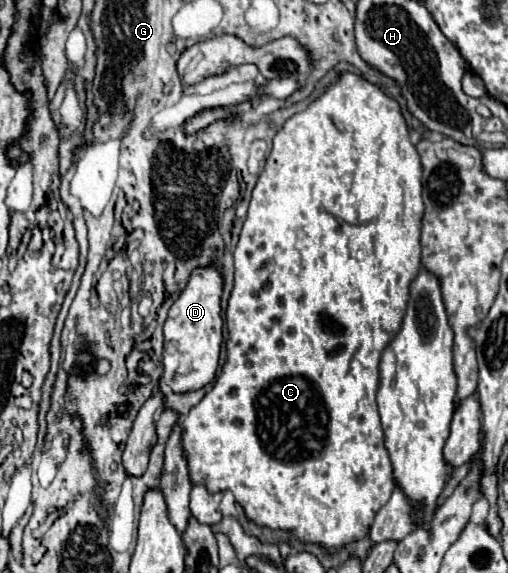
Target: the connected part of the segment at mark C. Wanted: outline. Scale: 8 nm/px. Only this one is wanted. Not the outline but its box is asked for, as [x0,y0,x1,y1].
[180,72,424,548]

